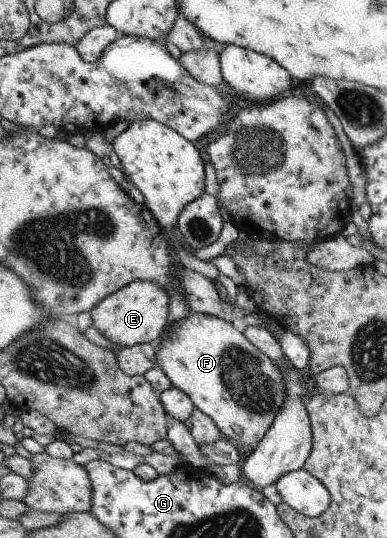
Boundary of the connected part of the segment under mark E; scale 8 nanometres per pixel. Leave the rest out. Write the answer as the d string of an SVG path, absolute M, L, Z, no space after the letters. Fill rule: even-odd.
M134 280L93 305L88 313L93 326L116 350L118 347L130 347L139 343L156 343L166 328L168 306L168 294L159 286L153 282Z

